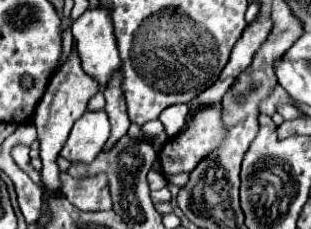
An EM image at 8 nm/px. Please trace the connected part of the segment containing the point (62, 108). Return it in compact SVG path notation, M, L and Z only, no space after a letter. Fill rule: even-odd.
M72 47L66 63L60 67L60 71L54 73L54 77L52 77L44 97L42 97L42 103L36 107L38 113L34 111L34 119L32 119L34 125L38 125L40 159L42 159L42 171L40 173L42 173L42 181L46 185L48 193L60 191L60 179L58 179L60 169L56 165L56 157L58 157L62 145L66 143L74 121L84 115L90 97L96 93L98 93L98 83L94 83L94 79L90 79L86 75L86 71L82 71L82 63L78 63L78 53Z

